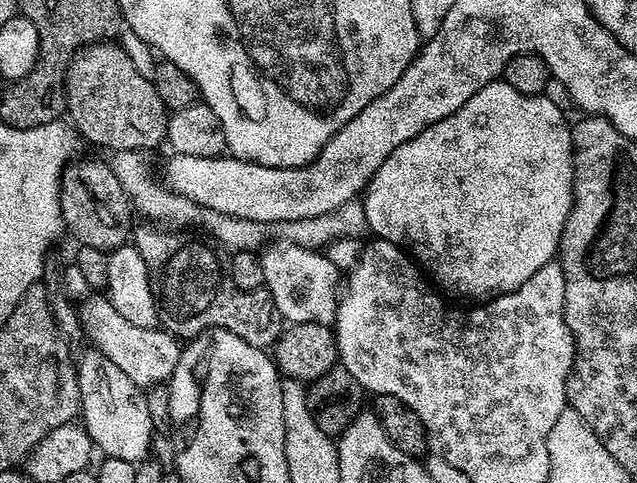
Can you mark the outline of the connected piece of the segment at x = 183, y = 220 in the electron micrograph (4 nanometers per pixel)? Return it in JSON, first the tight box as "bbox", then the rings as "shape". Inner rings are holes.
{"bbox":[114,150,265,251],"shape":[[[120,150],[115,155],[114,169],[122,188],[128,193],[129,199],[137,215],[145,214],[147,221],[159,224],[165,228],[196,228],[192,226],[208,225],[212,229],[211,237],[221,247],[229,246],[229,251],[256,250],[265,245],[265,223],[251,222],[248,219],[236,218],[234,215],[220,214],[218,211],[203,208],[192,199],[177,194],[167,185],[159,184],[148,175],[148,168],[144,164],[143,153],[140,150]]]}

